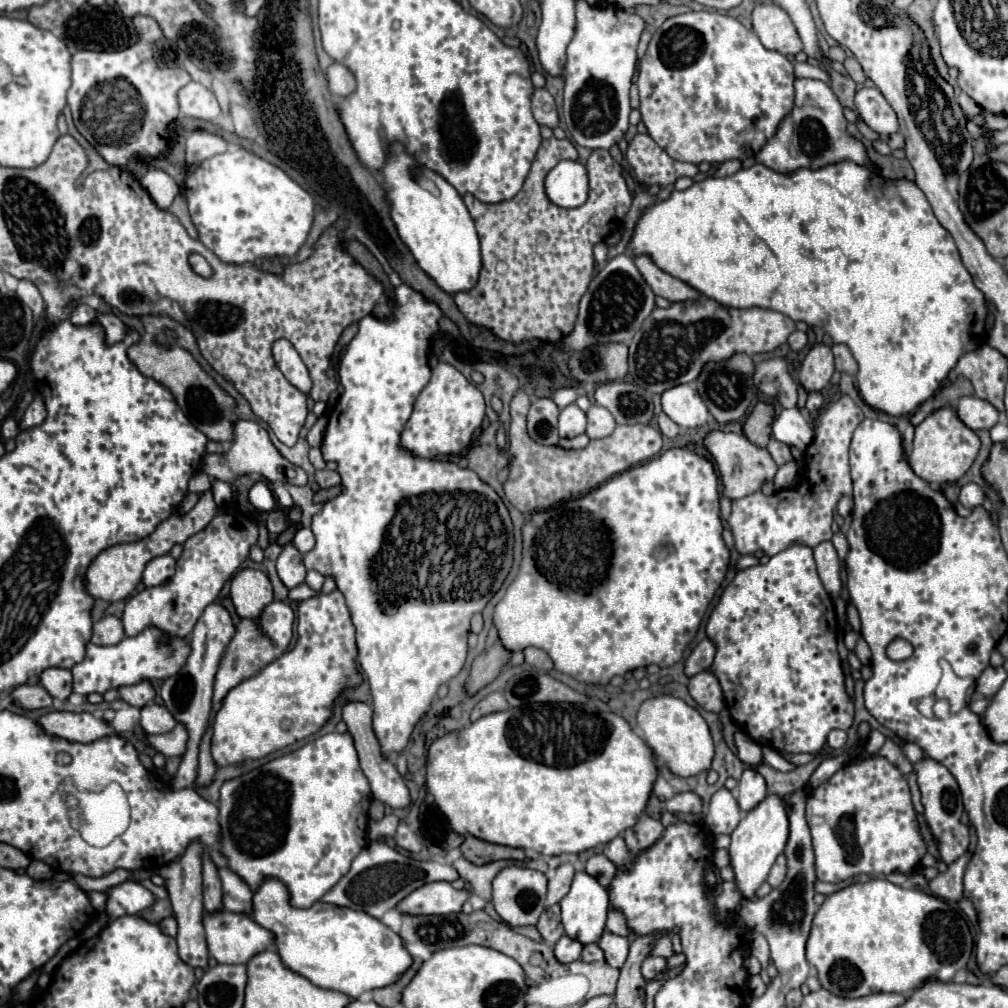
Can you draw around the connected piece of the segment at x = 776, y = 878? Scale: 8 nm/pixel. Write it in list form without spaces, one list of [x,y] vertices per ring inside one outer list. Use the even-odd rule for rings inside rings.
[[[780,854],[778,860],[774,862],[770,874],[768,874],[768,884],[770,884],[772,888],[776,888],[776,886],[784,880],[784,876],[786,876],[786,858],[784,858],[784,854]]]

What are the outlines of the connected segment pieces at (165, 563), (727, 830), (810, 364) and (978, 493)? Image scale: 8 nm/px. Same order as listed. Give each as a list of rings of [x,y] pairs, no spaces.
[[[164,554],[164,556],[158,556],[154,560],[150,560],[146,564],[146,570],[144,570],[144,578],[142,582],[146,586],[158,586],[162,582],[166,582],[172,572],[176,570],[176,560],[170,556],[170,554]]]
[[[720,788],[710,800],[706,812],[706,826],[712,834],[732,834],[732,828],[736,828],[740,816],[742,814],[734,796],[726,788]]]
[[[816,344],[816,348],[812,348],[802,362],[798,382],[808,394],[820,392],[822,388],[828,386],[832,374],[834,374],[834,358],[830,348],[824,344]]]
[[[974,482],[964,484],[962,490],[960,490],[958,500],[960,500],[960,504],[962,504],[964,508],[976,508],[976,506],[980,506],[982,500],[984,500],[984,490],[982,490],[978,484],[974,484]]]

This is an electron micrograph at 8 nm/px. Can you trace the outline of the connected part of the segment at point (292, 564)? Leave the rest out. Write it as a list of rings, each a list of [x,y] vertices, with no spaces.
[[[292,544],[284,546],[282,554],[278,556],[276,570],[278,570],[278,576],[288,590],[296,588],[306,578],[306,568],[302,564],[302,554],[296,548],[292,548]]]

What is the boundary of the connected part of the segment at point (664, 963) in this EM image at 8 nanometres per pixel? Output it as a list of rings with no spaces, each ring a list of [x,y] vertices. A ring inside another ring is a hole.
[[[648,956],[646,958],[646,968],[642,968],[642,974],[646,980],[652,980],[656,978],[660,972],[664,972],[668,968],[668,958],[662,958],[662,956]]]

